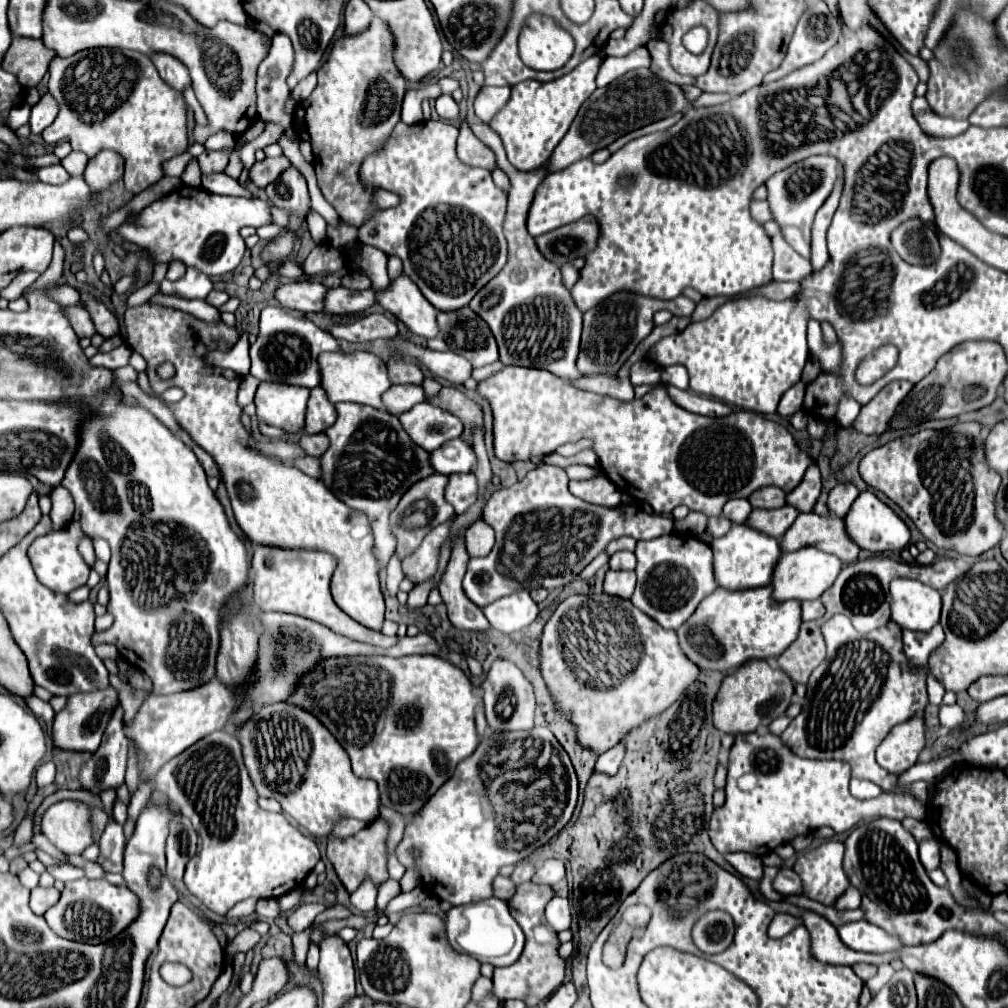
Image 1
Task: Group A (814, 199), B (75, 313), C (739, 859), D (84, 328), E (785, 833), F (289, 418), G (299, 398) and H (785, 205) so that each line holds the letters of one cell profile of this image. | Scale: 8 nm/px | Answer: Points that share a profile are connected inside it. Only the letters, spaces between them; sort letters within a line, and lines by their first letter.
A H
B D
C
E
F G

